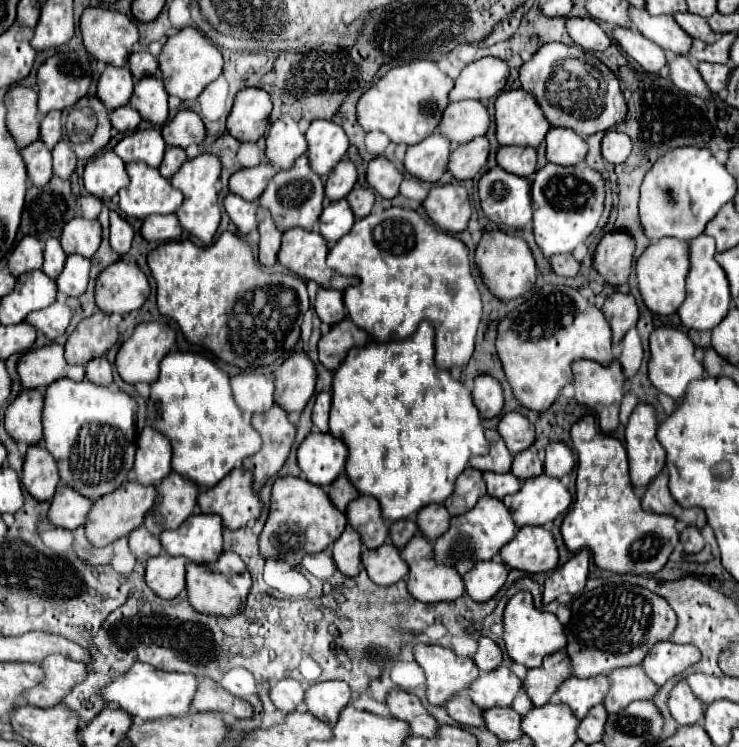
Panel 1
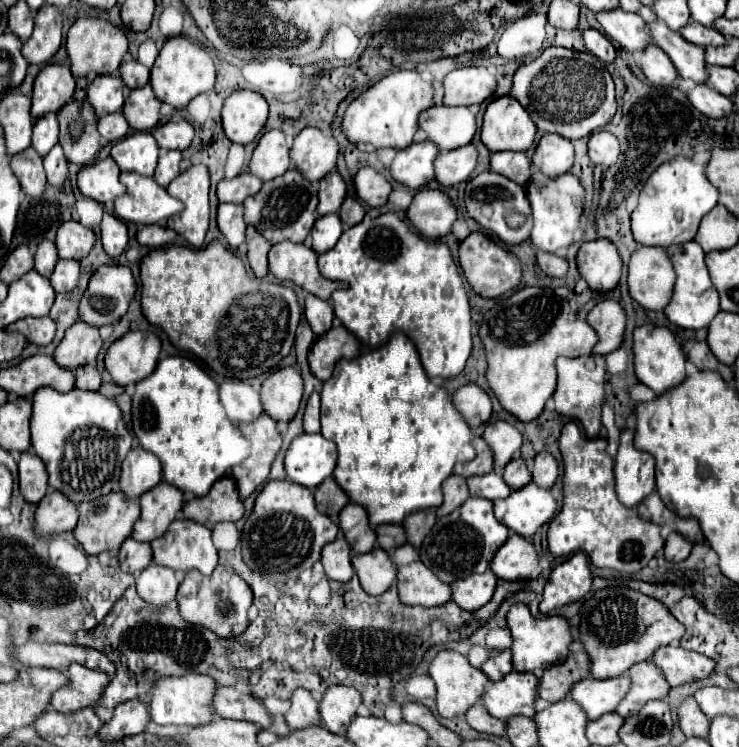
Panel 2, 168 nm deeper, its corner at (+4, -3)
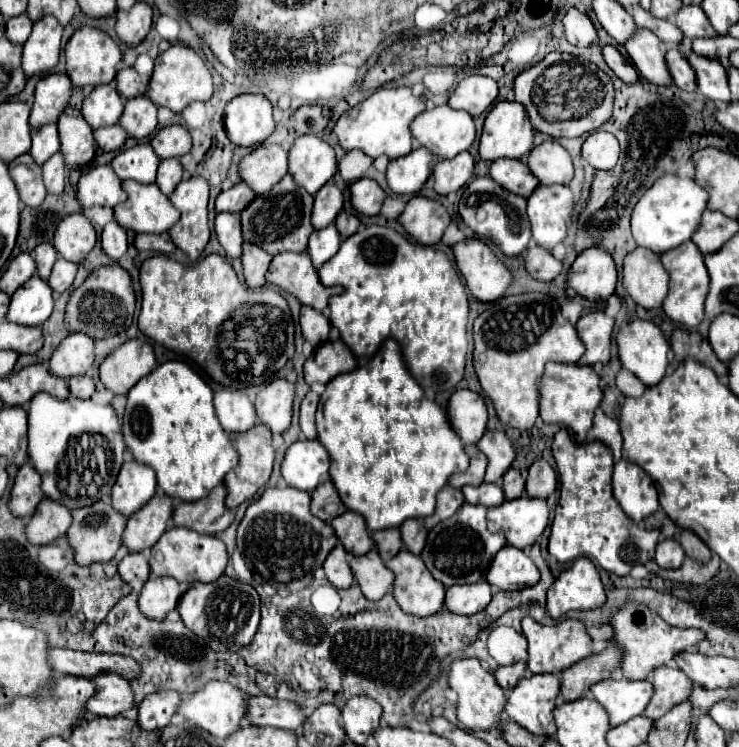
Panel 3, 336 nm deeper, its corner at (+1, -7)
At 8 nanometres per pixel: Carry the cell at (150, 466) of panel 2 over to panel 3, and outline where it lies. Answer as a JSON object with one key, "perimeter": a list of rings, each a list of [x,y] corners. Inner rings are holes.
{"perimeter":[[[135,459],[125,461],[119,471],[119,479],[111,491],[113,507],[129,517],[155,495],[155,489],[157,477],[149,465],[137,463]]]}

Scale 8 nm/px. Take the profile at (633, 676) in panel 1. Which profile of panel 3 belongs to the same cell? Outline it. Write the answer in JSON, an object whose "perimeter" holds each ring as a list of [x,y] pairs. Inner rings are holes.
{"perimeter":[[[671,665],[657,667],[651,675],[651,683],[653,683],[653,697],[641,715],[653,721],[665,715],[665,711],[669,711],[671,707],[683,703],[693,689],[691,681],[683,675],[683,671]]]}

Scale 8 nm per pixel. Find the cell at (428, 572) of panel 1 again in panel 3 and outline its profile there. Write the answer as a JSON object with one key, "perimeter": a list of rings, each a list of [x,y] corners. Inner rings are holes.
{"perimeter":[[[403,549],[403,551],[399,551],[399,555],[395,555],[395,559],[389,559],[385,565],[395,573],[393,595],[395,595],[395,601],[399,603],[399,607],[405,613],[411,613],[411,615],[417,615],[417,617],[427,617],[427,615],[437,613],[443,607],[445,587],[443,587],[443,583],[433,579],[433,575],[427,571],[421,557],[411,555],[407,549]]]}

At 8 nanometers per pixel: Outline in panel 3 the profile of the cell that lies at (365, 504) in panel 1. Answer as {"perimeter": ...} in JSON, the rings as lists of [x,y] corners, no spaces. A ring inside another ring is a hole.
{"perimeter":[[[347,511],[345,515],[339,515],[331,521],[339,541],[343,543],[345,551],[351,557],[357,555],[367,555],[371,549],[375,549],[375,541],[371,537],[371,533],[367,531],[365,519],[359,513]]]}

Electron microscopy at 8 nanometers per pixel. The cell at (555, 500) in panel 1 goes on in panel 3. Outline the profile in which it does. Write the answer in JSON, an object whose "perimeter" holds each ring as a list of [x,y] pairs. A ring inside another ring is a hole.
{"perimeter":[[[523,495],[505,501],[487,511],[491,531],[503,531],[507,543],[519,549],[531,547],[549,523],[549,507],[545,499]]]}

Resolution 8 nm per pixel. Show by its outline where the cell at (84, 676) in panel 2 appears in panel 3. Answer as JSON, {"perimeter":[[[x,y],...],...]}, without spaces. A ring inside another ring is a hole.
{"perimeter":[[[101,673],[93,679],[93,683],[95,695],[85,701],[85,711],[89,715],[115,717],[133,707],[133,693],[127,679],[111,673]]]}

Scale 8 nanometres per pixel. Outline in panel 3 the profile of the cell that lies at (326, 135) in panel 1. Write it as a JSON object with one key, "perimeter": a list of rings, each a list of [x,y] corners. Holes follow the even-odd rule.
{"perimeter":[[[311,133],[295,139],[289,151],[289,173],[301,183],[303,189],[315,195],[319,187],[323,187],[337,173],[333,147]]]}

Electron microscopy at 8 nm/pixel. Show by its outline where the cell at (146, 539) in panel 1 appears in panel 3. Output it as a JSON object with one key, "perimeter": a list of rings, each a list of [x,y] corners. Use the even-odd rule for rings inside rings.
{"perimeter":[[[127,553],[119,563],[119,575],[129,585],[141,585],[149,579],[149,561],[143,553]]]}

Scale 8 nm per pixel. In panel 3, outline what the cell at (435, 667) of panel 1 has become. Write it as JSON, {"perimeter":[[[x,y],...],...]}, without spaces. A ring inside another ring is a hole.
{"perimeter":[[[457,659],[451,663],[449,687],[457,693],[457,719],[469,731],[491,729],[501,723],[505,691],[497,685],[495,677],[481,667],[479,659]]]}

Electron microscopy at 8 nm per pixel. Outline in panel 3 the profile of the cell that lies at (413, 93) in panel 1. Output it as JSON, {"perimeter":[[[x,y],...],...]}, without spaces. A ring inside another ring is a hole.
{"perimeter":[[[383,87],[367,97],[363,103],[355,105],[351,111],[339,117],[335,125],[335,135],[339,137],[339,145],[345,151],[361,149],[369,157],[387,155],[389,159],[403,157],[413,149],[411,121],[425,111],[425,97],[417,97],[411,87]]]}

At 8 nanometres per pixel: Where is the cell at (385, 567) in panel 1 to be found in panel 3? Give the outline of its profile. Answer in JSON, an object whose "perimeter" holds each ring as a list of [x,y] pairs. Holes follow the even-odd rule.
{"perimeter":[[[375,549],[363,557],[351,557],[351,569],[353,569],[353,575],[357,577],[357,583],[363,595],[371,601],[381,599],[393,587],[395,575],[391,569],[383,565]]]}

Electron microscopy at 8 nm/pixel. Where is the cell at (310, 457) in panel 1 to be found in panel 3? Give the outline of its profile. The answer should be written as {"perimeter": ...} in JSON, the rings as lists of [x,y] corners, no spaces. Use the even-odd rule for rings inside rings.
{"perimeter":[[[303,439],[287,449],[281,473],[289,487],[311,493],[329,475],[329,465],[329,451],[321,443],[317,439]]]}

